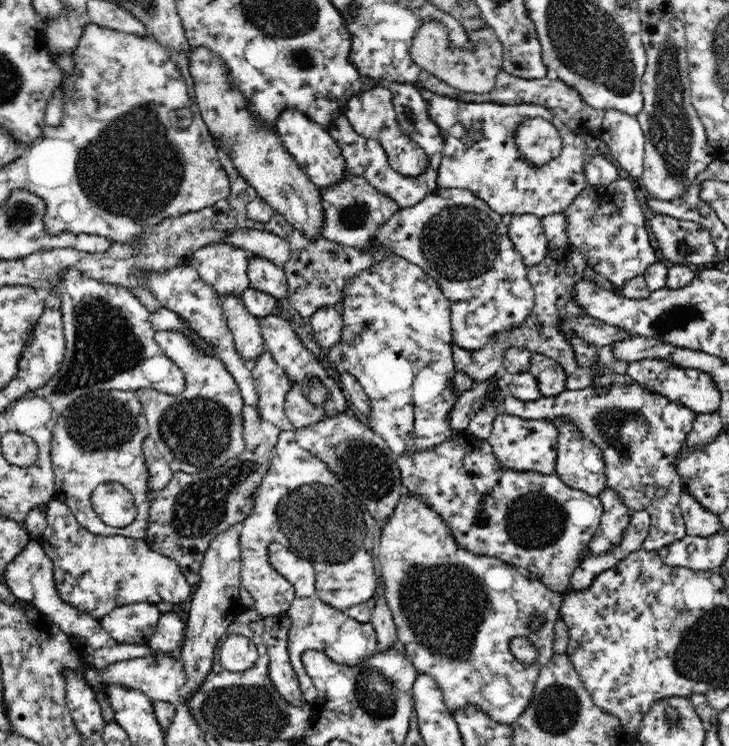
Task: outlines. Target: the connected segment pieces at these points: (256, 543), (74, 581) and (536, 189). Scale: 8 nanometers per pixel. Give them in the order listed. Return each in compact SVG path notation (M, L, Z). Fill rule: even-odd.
M294 430L280 431L266 476L255 490L252 510L244 522L235 526L240 537L241 586L254 598L254 611L262 619L285 614L296 596L292 584L269 563L267 548L270 543L280 543L296 556L312 563L316 593L330 607L344 612L374 597L380 579L376 578L372 550L364 546L364 540L368 538L368 532L372 532L375 522L370 511L335 478L326 463L297 445Z
M55 498L46 508L47 525L37 538L53 562L55 587L78 614L102 620L114 608L135 603L181 604L190 597L190 584L176 561L152 550L144 539L120 535L93 535L84 528L70 507Z
M420 90L428 98L428 110L430 117L438 126L439 131L444 138L444 147L442 152L442 161L438 167L438 188L460 188L471 191L472 195L483 200L488 206L505 216L511 215L536 215L540 218L550 214L563 213L566 208L572 204L576 196L580 196L589 188L586 179L584 164L593 158L590 148L587 148L582 133L574 132L566 124L562 123L550 109L534 103L522 104L498 104L488 101L466 102L448 98L447 96L438 96L435 92ZM530 118L544 118L548 120L560 134L562 138L562 149L560 155L544 166L533 166L526 159L522 159L518 147L516 147L516 128L522 124L522 120Z

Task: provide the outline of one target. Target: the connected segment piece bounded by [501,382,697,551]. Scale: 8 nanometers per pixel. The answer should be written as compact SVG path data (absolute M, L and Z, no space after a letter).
M638 383L628 386L614 386L614 388L594 389L592 387L567 390L552 397L542 397L538 400L522 401L506 393L501 410L523 419L568 419L580 429L580 433L596 446L602 449L602 456L607 478L607 487L614 489L624 501L624 505L632 512L646 510L650 513L651 524L648 536L644 539L642 549L659 551L667 544L680 540L687 535L685 520L680 510L683 490L679 474L675 471L674 461L681 451L682 443L692 430L697 416L690 408L669 400L661 394L649 391Z

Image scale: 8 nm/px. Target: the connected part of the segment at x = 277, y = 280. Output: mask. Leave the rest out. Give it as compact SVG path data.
M249 256L249 286L272 295L276 300L287 298L287 276L281 267L258 256Z

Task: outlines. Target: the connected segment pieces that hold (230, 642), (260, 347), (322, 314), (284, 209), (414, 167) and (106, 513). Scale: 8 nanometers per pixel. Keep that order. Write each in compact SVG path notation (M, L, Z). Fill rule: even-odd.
M241 635L225 639L221 648L221 664L230 672L245 672L256 665L259 652L255 642Z
M234 293L220 295L220 303L228 326L233 334L233 341L246 364L255 363L255 360L266 351L265 342L259 325L259 318L252 316L242 303L242 297Z
M322 307L308 318L315 339L324 348L334 346L342 336L343 318L334 307Z
M192 47L187 54L189 73L202 118L214 145L224 145L233 162L232 170L240 172L257 196L290 222L294 229L308 239L323 239L323 208L319 188L304 173L298 161L286 151L281 136L265 129L265 122L255 120L248 109L248 101L228 78L226 63L206 47Z
M386 86L372 87L349 98L344 109L344 117L350 122L351 128L363 139L378 141L386 151L389 164L403 176L419 176L427 169L428 158L422 148L406 135L398 125L392 104L392 93Z
M104 484L102 492L104 494L116 494L116 502L112 500L112 496L102 496L102 520L106 524L110 524L110 526L117 524L118 527L123 527L135 519L137 508L133 501L132 493L128 489L121 484Z

